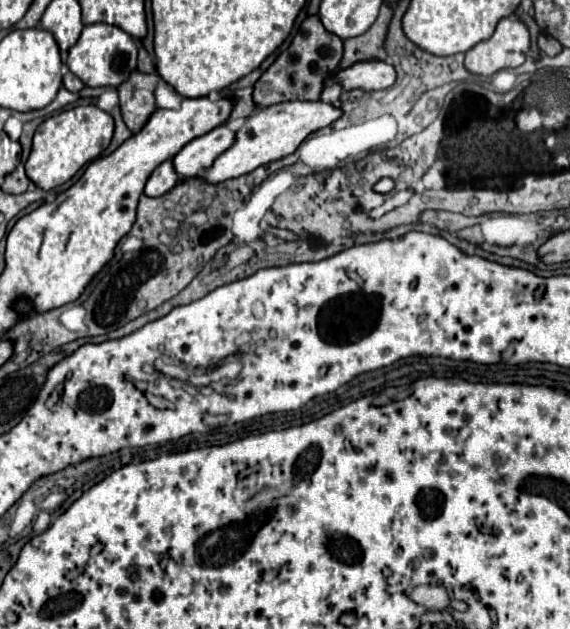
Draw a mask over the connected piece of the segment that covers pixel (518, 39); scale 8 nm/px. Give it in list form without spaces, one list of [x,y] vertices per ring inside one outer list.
[[[517,17],[499,21],[495,33],[465,53],[465,67],[477,75],[493,75],[501,69],[519,67],[531,47],[527,25]]]

